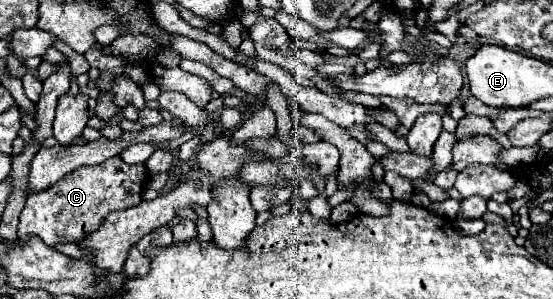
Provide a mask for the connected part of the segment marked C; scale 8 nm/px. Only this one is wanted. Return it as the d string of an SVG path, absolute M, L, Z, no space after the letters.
M120 156L105 160L94 166L82 166L69 172L57 184L43 192L33 192L19 218L19 240L27 240L29 234L39 236L47 246L61 242L79 242L89 236L89 232L101 226L101 220L109 212L137 206L141 202L141 192L145 190L149 172L145 164L129 165Z

